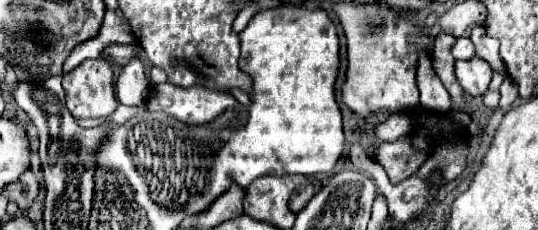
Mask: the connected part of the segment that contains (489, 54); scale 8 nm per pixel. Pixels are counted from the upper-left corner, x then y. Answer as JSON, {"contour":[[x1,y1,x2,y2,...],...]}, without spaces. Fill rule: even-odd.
{"contour":[[472,29,470,39,472,39,474,47,476,47,476,55,482,57,482,59,486,59,494,71,498,71,498,73,502,73,502,75,508,77,506,65,504,65,500,53,498,53,498,41,494,41,492,37,488,37,484,33,484,29]]}

